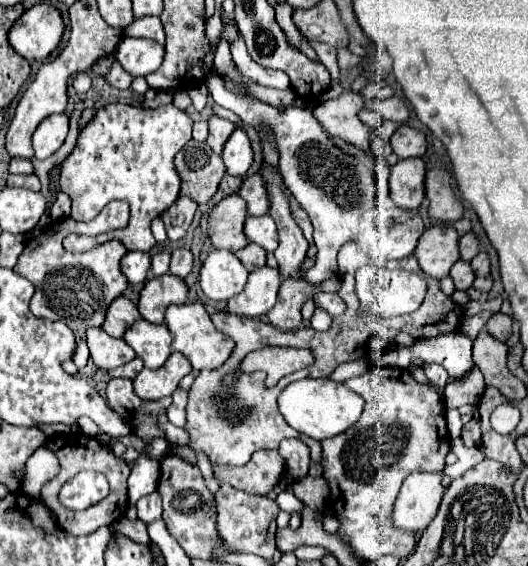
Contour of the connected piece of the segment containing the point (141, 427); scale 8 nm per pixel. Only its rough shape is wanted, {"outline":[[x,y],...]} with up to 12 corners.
{"outline":[[111,379],[107,403],[145,443],[163,432],[157,413],[172,396],[145,401],[131,379]]}

